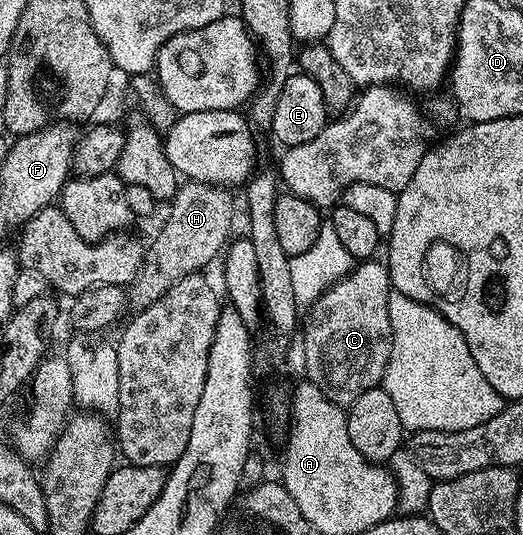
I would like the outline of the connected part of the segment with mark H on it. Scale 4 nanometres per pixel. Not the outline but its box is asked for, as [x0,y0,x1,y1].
[126,182,232,310]

